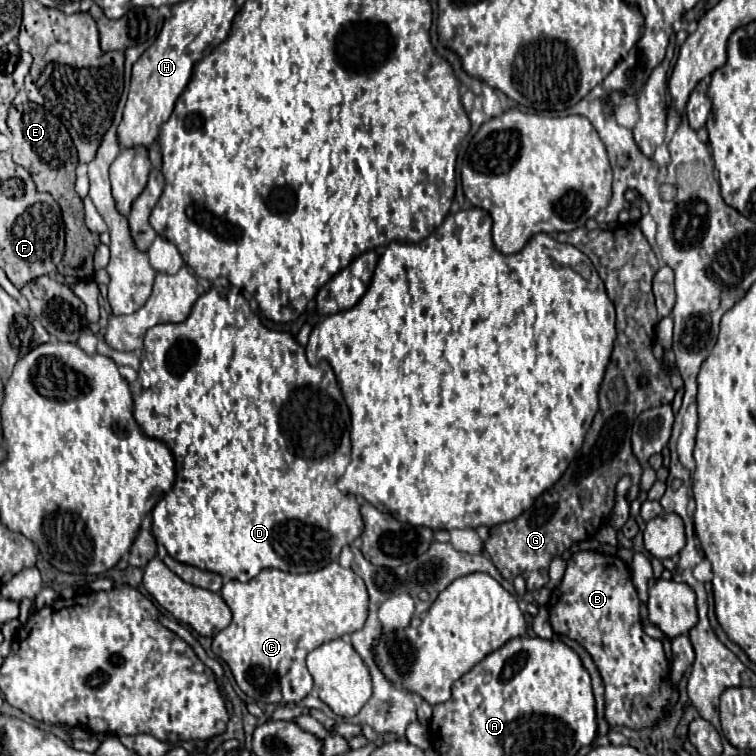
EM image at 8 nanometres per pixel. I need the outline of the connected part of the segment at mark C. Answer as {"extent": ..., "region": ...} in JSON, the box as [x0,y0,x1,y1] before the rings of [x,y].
{"extent":[212,561,368,703],"region":[[[336,561],[304,575],[280,569],[262,569],[248,583],[226,581],[220,595],[230,607],[234,619],[226,629],[214,635],[212,651],[228,663],[238,687],[256,703],[300,703],[312,691],[312,675],[306,669],[306,655],[326,641],[362,629],[368,617],[368,591],[364,581],[354,571],[340,567]]]}

